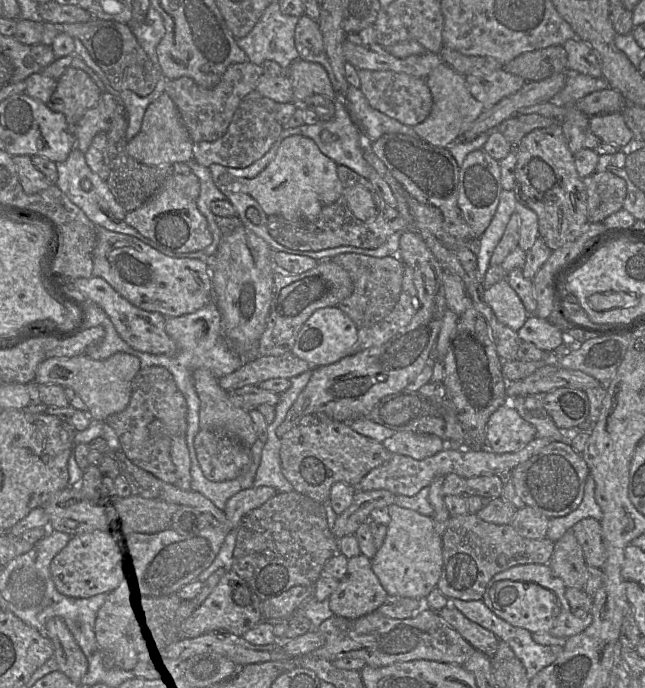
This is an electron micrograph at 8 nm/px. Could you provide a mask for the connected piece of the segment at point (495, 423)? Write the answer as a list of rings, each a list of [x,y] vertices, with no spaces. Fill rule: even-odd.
[[[510,403],[499,407],[487,424],[487,448],[495,453],[521,450],[537,436],[537,429],[523,419]]]

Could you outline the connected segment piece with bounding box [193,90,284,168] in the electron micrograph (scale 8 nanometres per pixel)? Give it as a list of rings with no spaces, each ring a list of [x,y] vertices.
[[[254,90],[240,102],[224,136],[213,142],[193,144],[193,159],[204,167],[220,164],[230,168],[246,168],[270,150],[283,129],[277,120],[277,103]]]

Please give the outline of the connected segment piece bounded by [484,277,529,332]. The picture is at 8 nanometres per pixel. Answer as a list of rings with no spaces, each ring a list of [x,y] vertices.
[[[507,277],[485,289],[484,300],[497,319],[514,331],[518,331],[529,317],[524,304]]]

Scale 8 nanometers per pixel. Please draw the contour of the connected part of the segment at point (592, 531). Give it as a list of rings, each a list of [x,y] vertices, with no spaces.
[[[585,518],[572,527],[572,532],[580,543],[587,566],[602,568],[606,560],[600,521]]]

